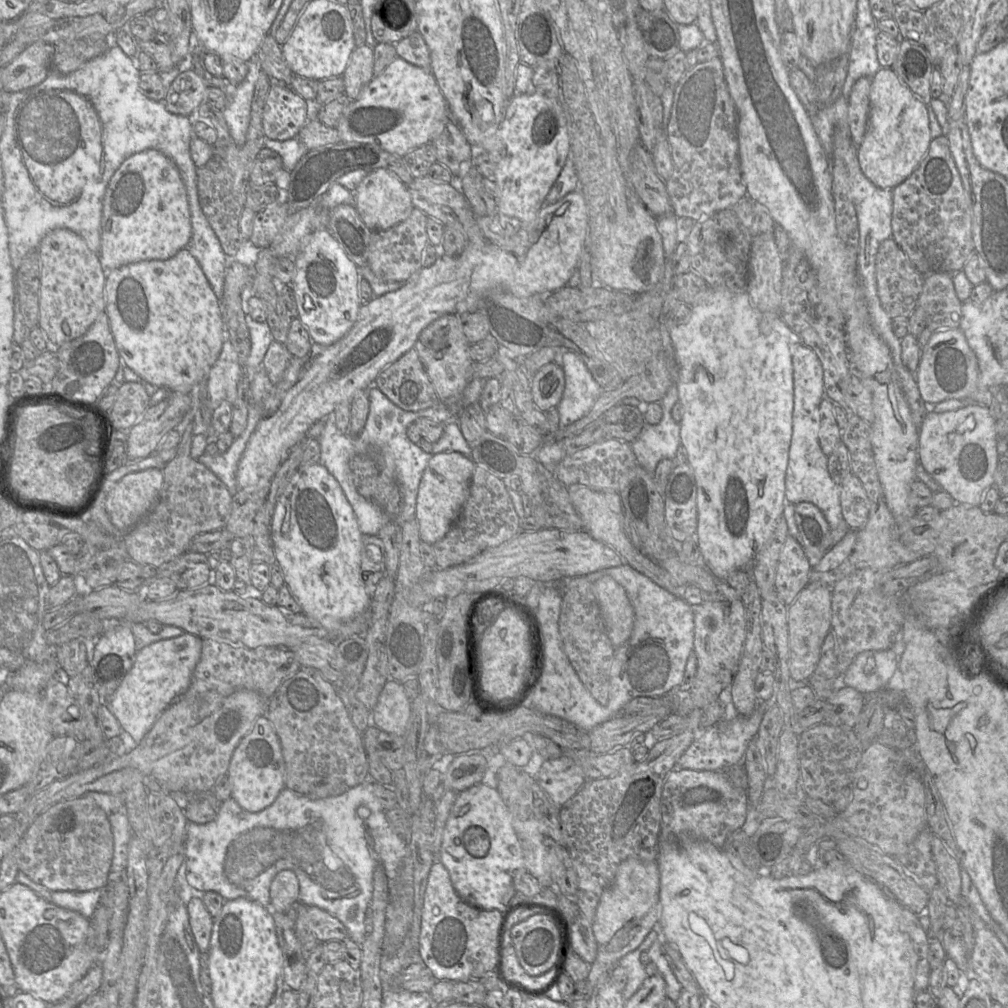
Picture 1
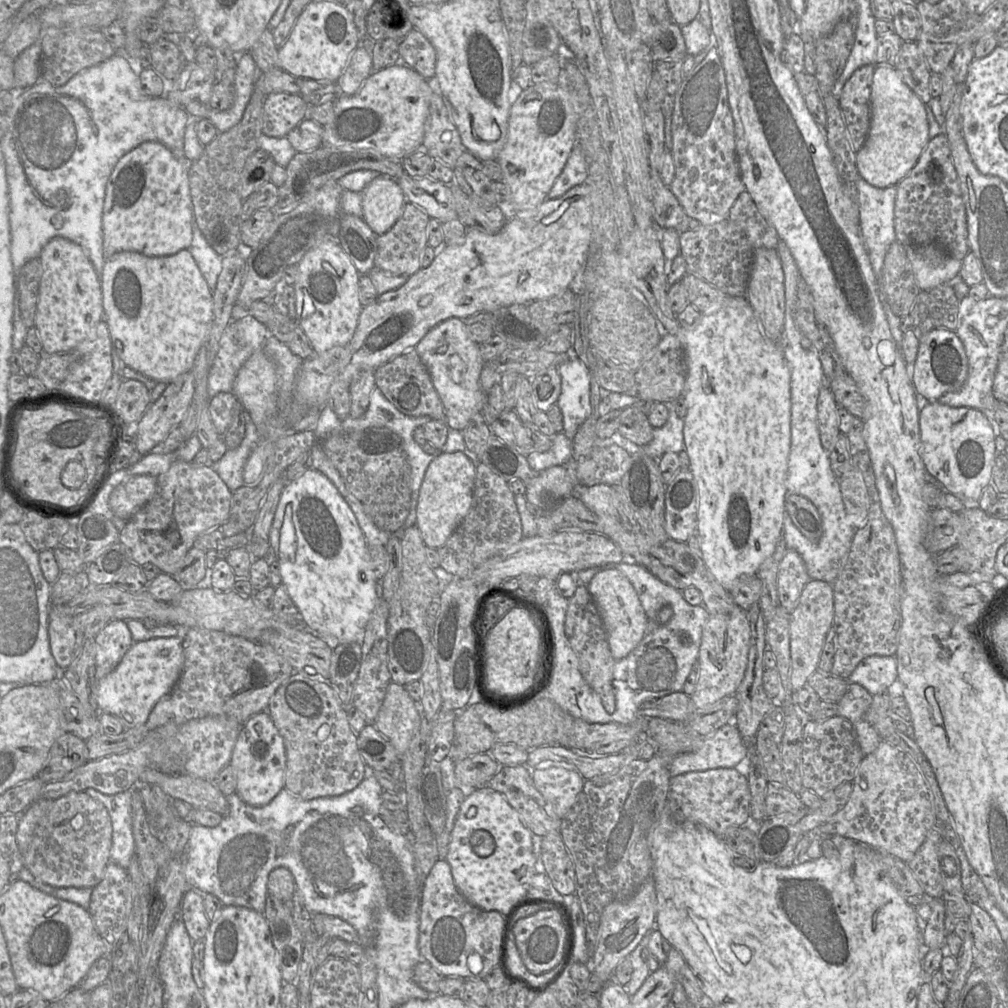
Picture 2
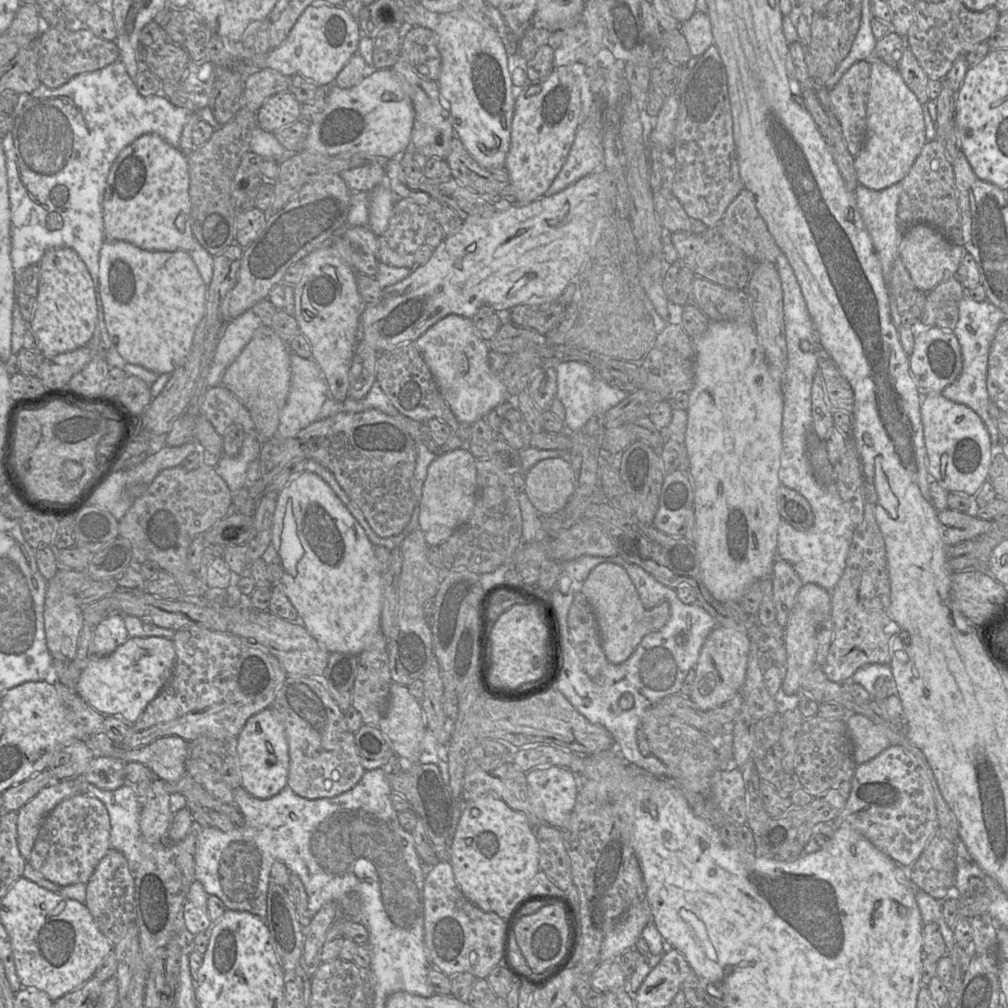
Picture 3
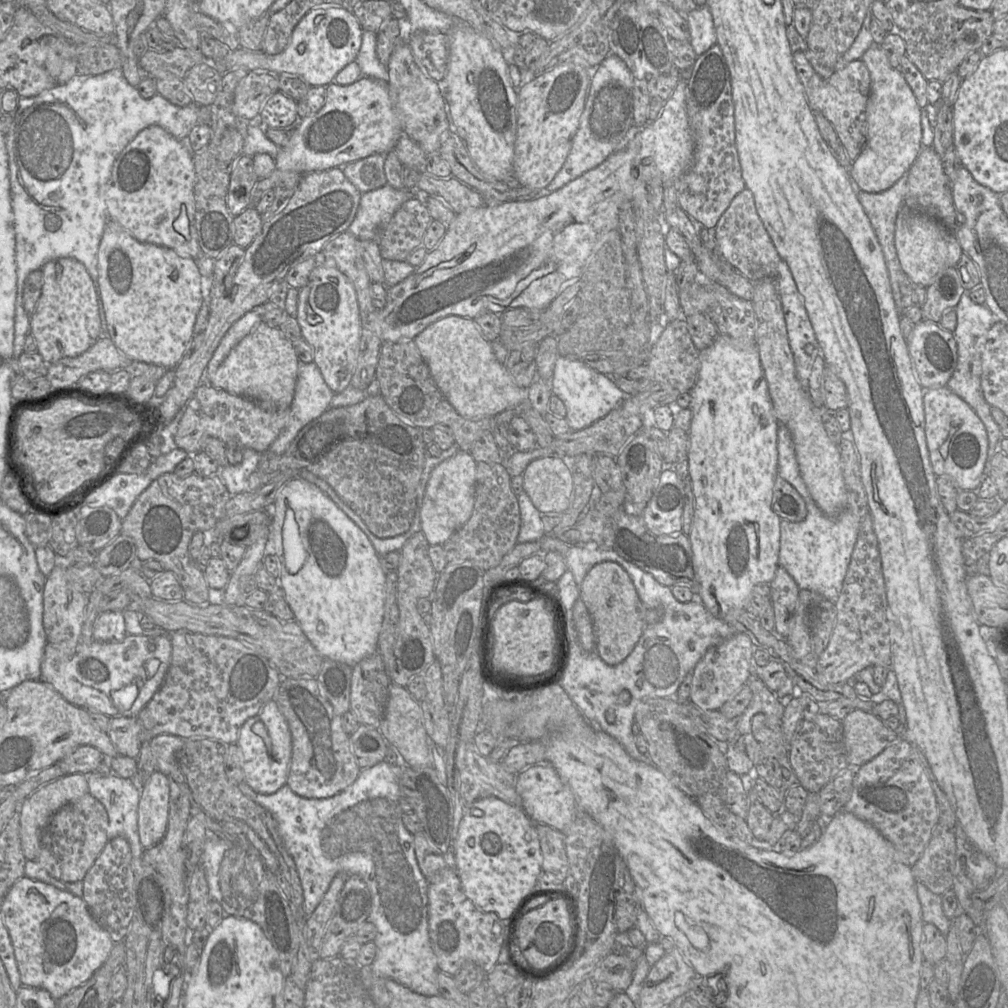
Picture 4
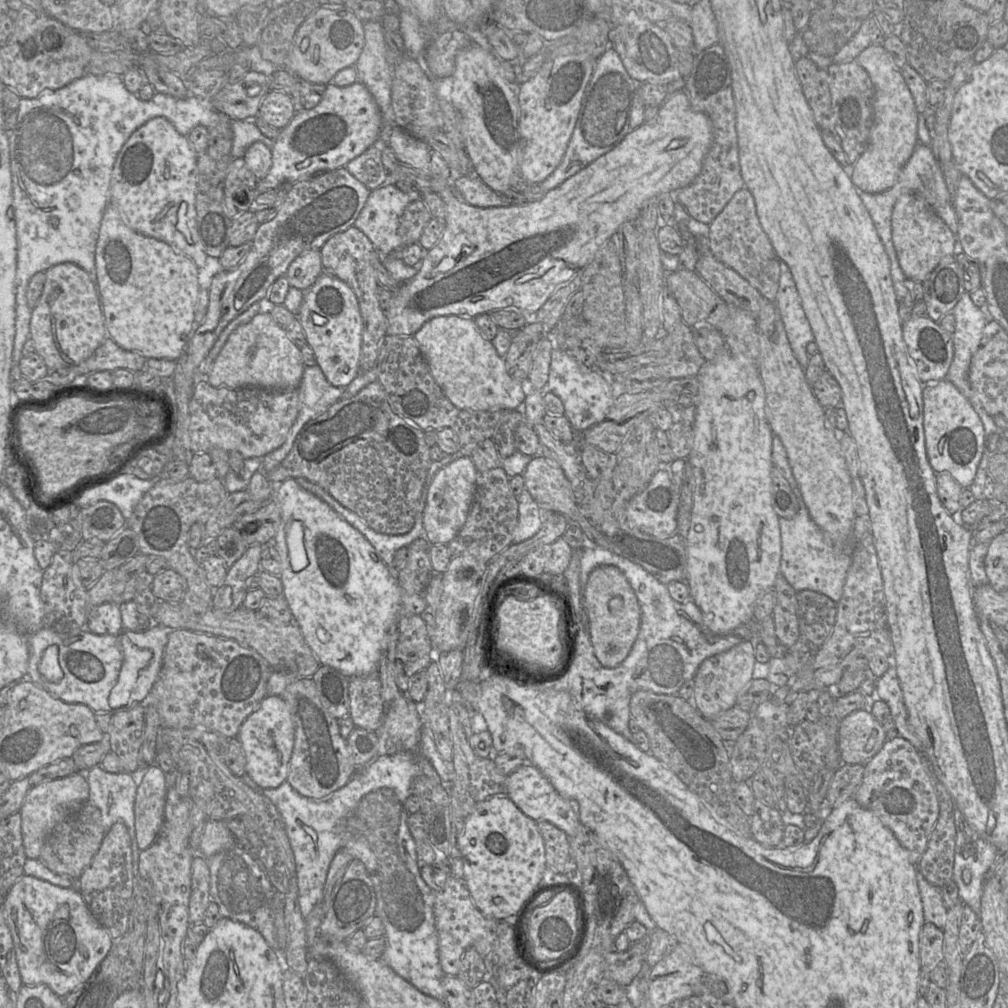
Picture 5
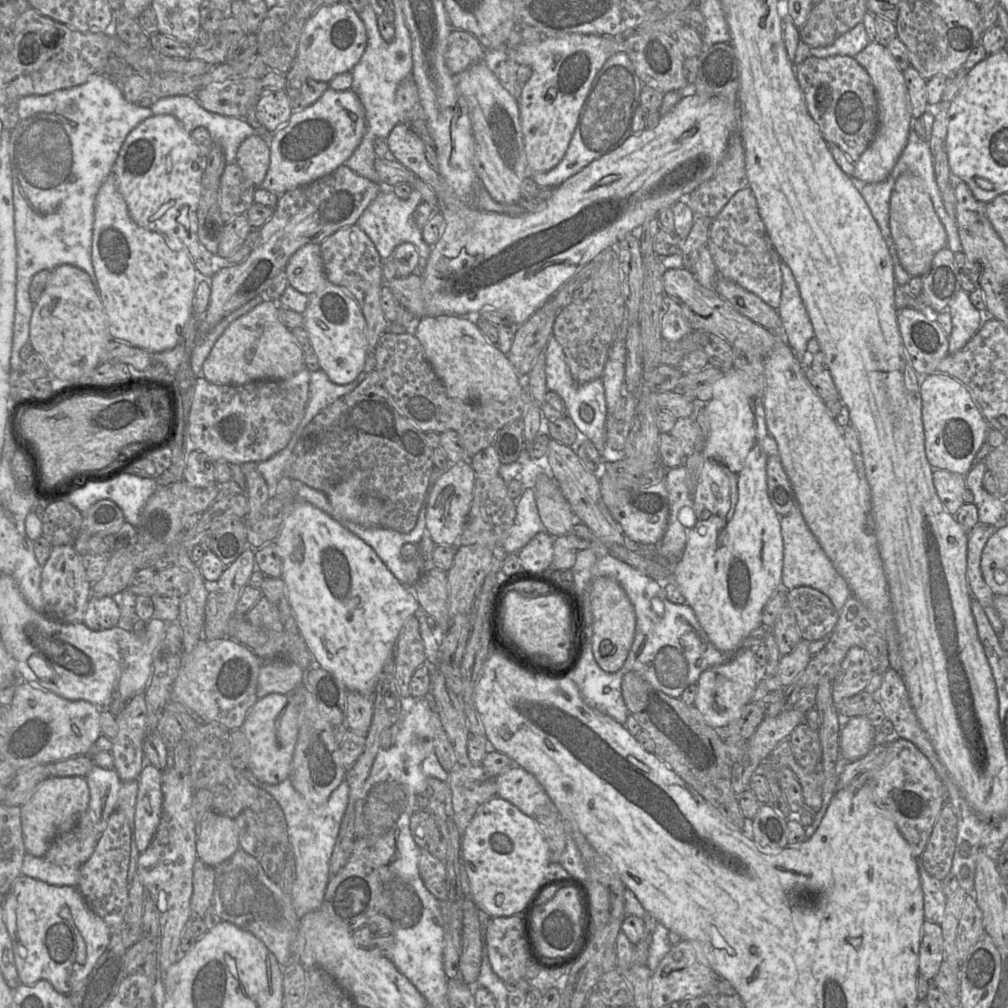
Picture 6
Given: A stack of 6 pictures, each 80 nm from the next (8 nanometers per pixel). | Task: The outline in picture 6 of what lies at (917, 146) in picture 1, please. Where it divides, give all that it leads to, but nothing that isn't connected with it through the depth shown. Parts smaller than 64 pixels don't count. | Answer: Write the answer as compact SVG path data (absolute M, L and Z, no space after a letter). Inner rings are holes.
M870 42L855 59L867 71L873 82L878 99L879 126L874 139L854 164L851 178L863 183L878 183L889 176L900 157L907 143L913 117L903 72L887 47Z

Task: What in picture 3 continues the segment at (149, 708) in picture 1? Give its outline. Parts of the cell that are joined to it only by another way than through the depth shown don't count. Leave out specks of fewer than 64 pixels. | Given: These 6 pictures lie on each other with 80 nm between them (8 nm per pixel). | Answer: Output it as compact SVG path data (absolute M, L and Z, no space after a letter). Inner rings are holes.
M130 637L111 655L91 658L79 677L75 691L104 716L114 716L133 725L171 677L175 660L172 640Z

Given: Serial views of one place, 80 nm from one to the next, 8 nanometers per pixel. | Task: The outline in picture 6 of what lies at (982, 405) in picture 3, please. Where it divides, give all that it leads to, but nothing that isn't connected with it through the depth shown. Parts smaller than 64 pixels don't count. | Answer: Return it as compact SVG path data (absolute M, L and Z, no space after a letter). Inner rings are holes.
M961 289L954 299L951 301L947 308L947 311L951 315L952 319L952 332L948 337L949 341L949 354L962 349L969 340L977 333L984 321L984 313L977 310L970 301L969 293Z

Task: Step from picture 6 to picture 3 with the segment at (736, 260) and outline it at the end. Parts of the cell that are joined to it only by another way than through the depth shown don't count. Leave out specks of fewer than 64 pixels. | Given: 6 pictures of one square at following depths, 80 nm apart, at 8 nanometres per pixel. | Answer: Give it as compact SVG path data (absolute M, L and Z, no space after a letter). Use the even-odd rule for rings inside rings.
M746 188L727 207L720 221L720 231L755 263L777 262L781 251L757 211L754 195Z

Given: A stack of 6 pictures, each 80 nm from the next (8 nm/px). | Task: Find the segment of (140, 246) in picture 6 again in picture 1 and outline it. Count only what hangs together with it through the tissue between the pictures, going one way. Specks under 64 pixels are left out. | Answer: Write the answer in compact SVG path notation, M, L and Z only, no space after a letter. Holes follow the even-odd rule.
M186 247L181 249L175 256L166 260L143 260L112 271L106 271L105 312L109 318L117 350L125 365L150 384L159 388L166 388L171 392L187 393L190 397L194 389L202 382L207 381L210 369L218 359L223 342L226 339L226 328L222 317L222 303L216 297L197 260Z

